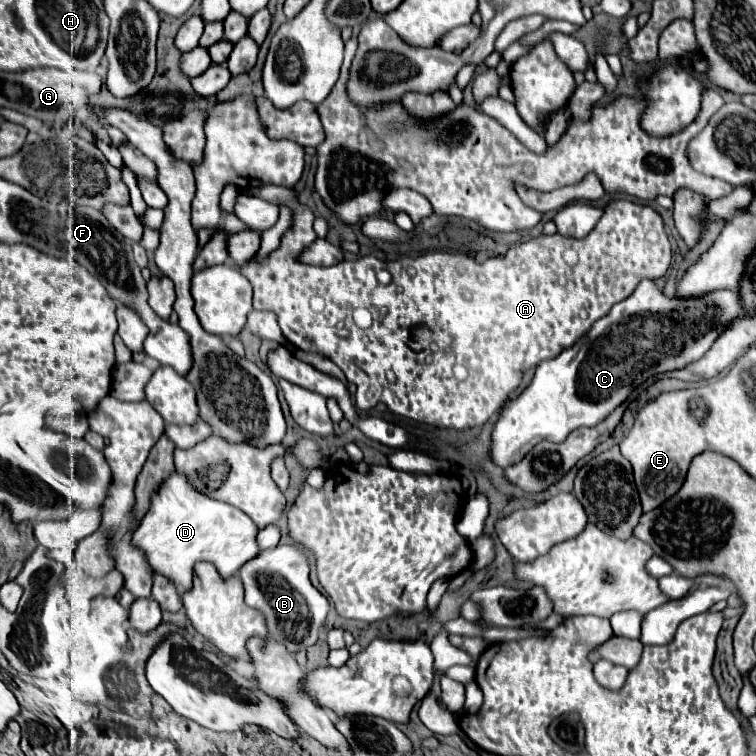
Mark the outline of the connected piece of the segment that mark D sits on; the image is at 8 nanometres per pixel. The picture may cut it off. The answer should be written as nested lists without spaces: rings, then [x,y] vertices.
[[[172,472],[150,496],[148,512],[140,520],[132,540],[146,552],[158,574],[168,576],[180,590],[188,590],[192,586],[194,562],[198,560],[212,562],[224,578],[232,576],[246,560],[252,560],[260,552],[256,532],[258,528],[242,510],[200,494],[186,476]]]

